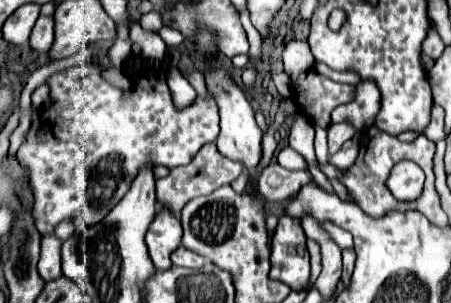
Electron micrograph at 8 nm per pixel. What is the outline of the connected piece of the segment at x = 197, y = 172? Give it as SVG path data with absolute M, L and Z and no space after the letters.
M206 144L204 148L200 148L198 156L194 156L194 160L190 164L172 168L166 178L160 178L156 182L156 204L158 204L158 208L170 210L172 214L180 214L180 210L190 200L194 200L196 196L212 194L216 188L220 188L224 184L230 184L232 180L236 180L242 174L242 170L244 170L244 164L242 162L228 160L226 156L222 156L216 150L216 144Z

